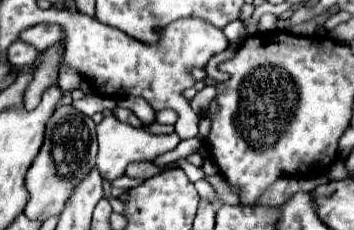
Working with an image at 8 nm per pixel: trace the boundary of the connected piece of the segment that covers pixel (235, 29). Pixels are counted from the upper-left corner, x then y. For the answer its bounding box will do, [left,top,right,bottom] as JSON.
[224,21,248,43]

